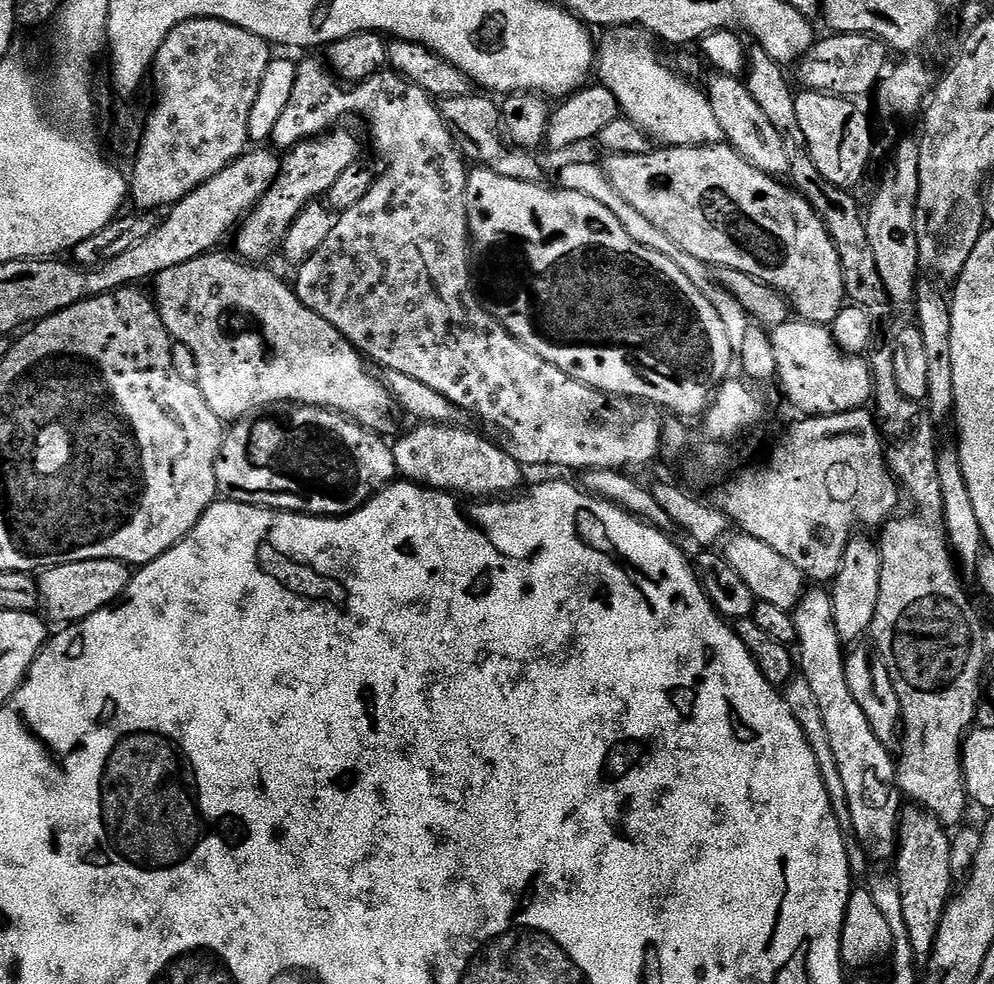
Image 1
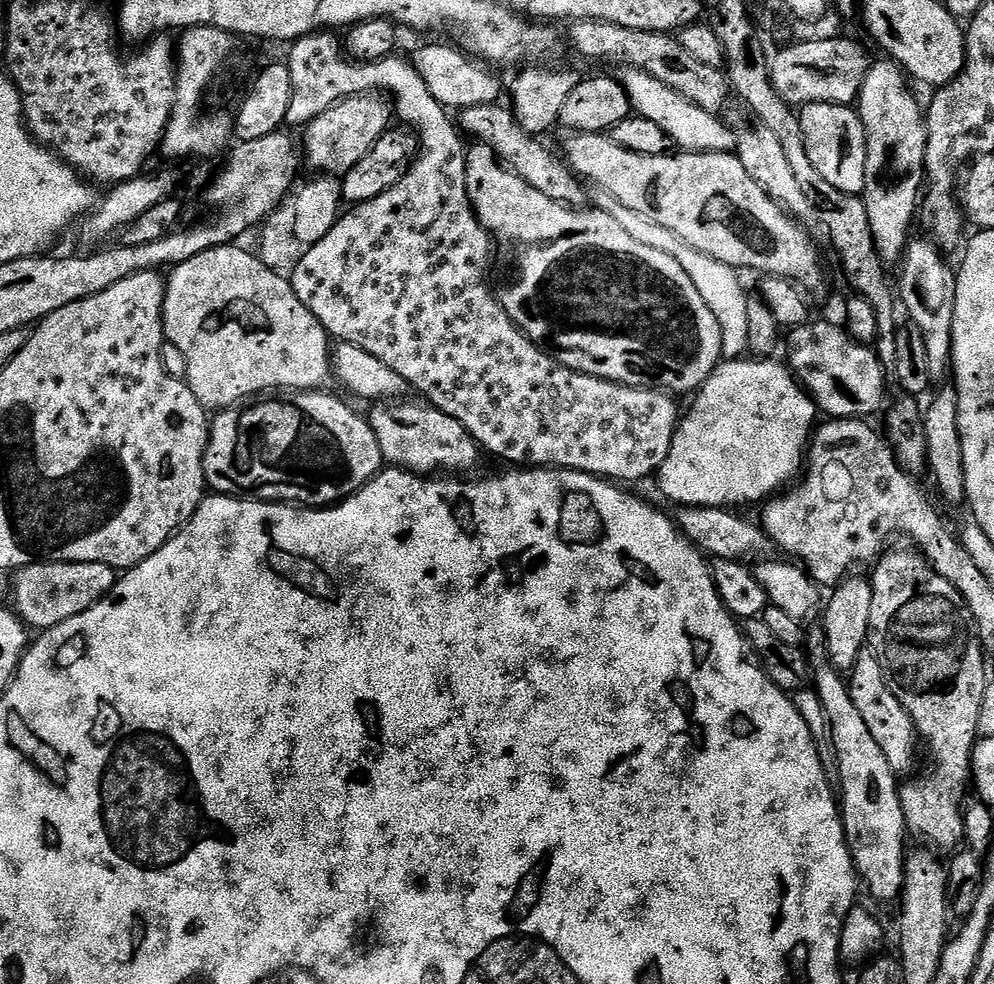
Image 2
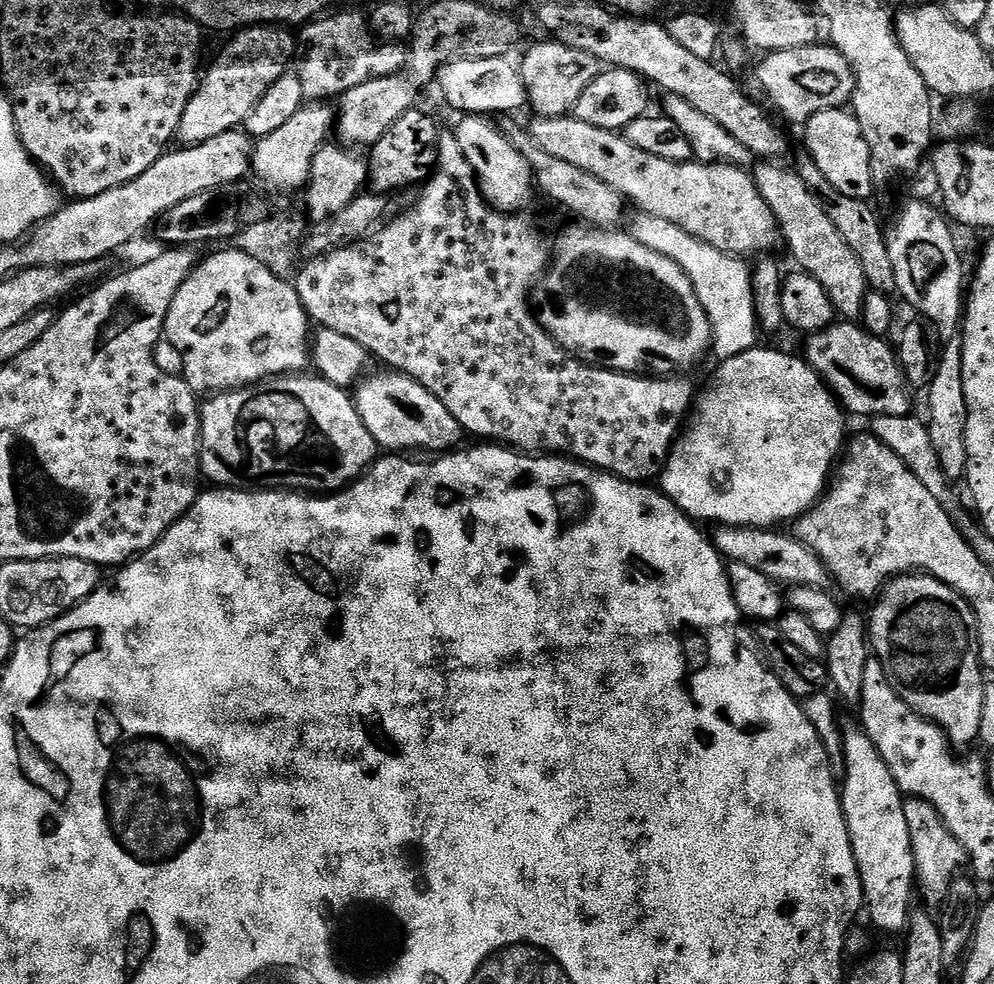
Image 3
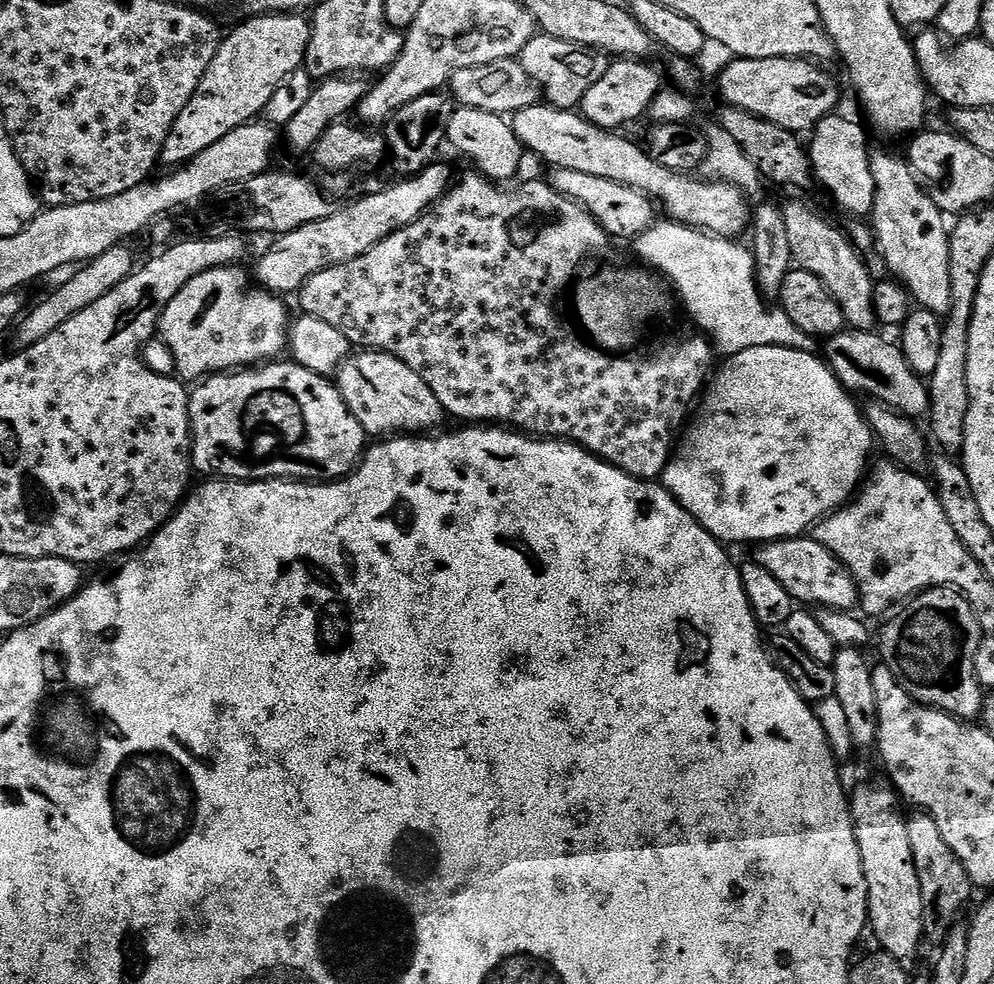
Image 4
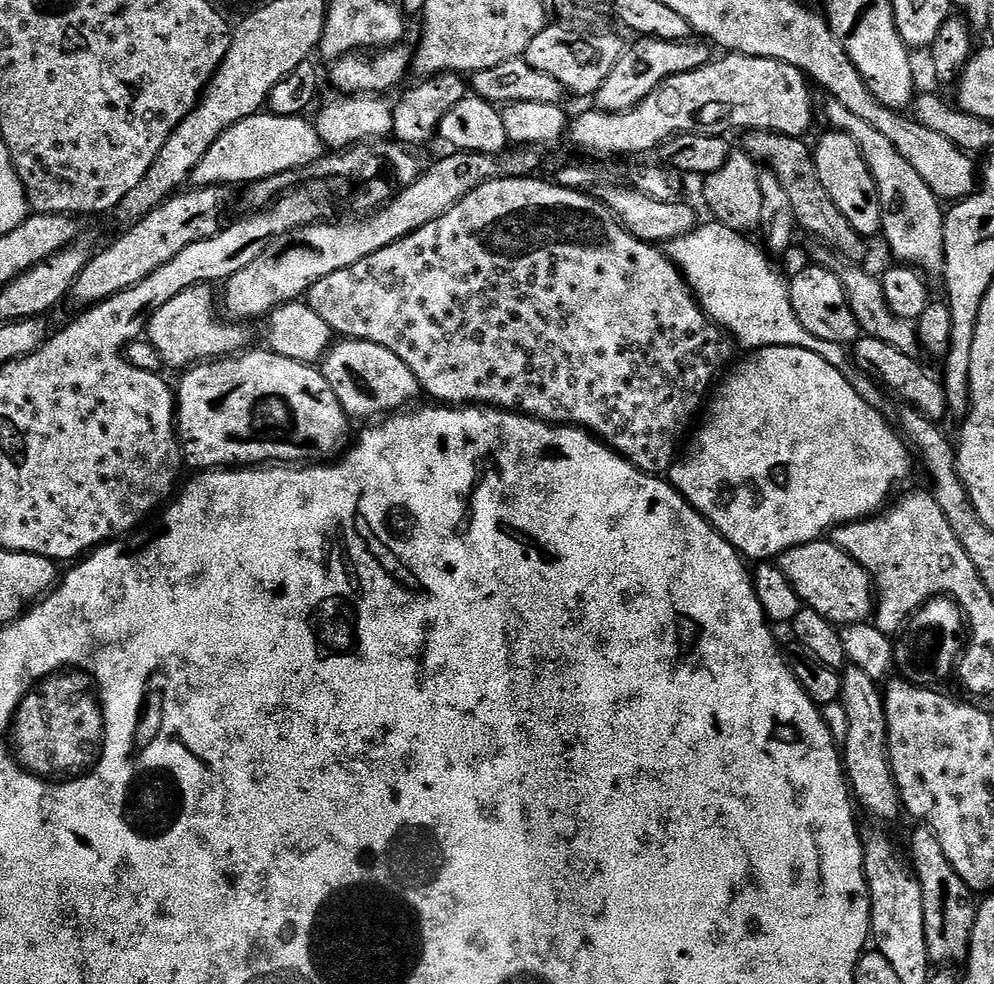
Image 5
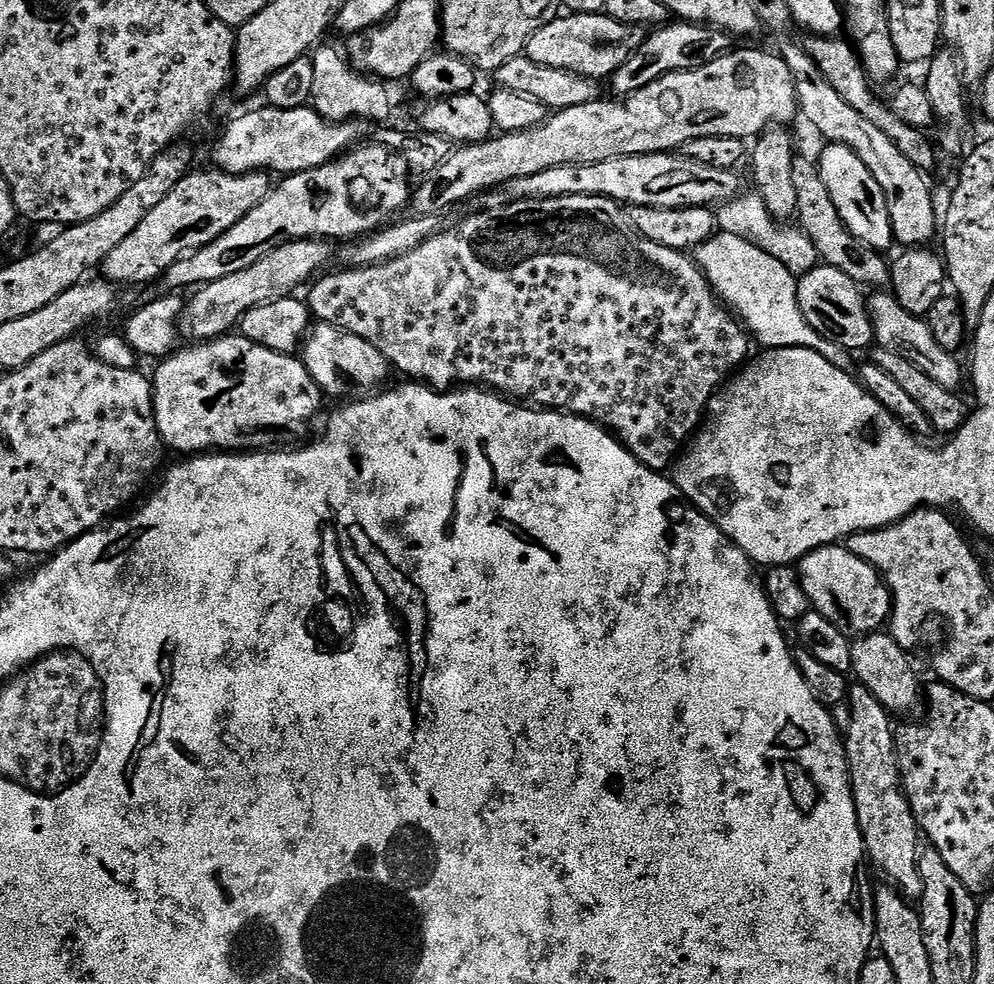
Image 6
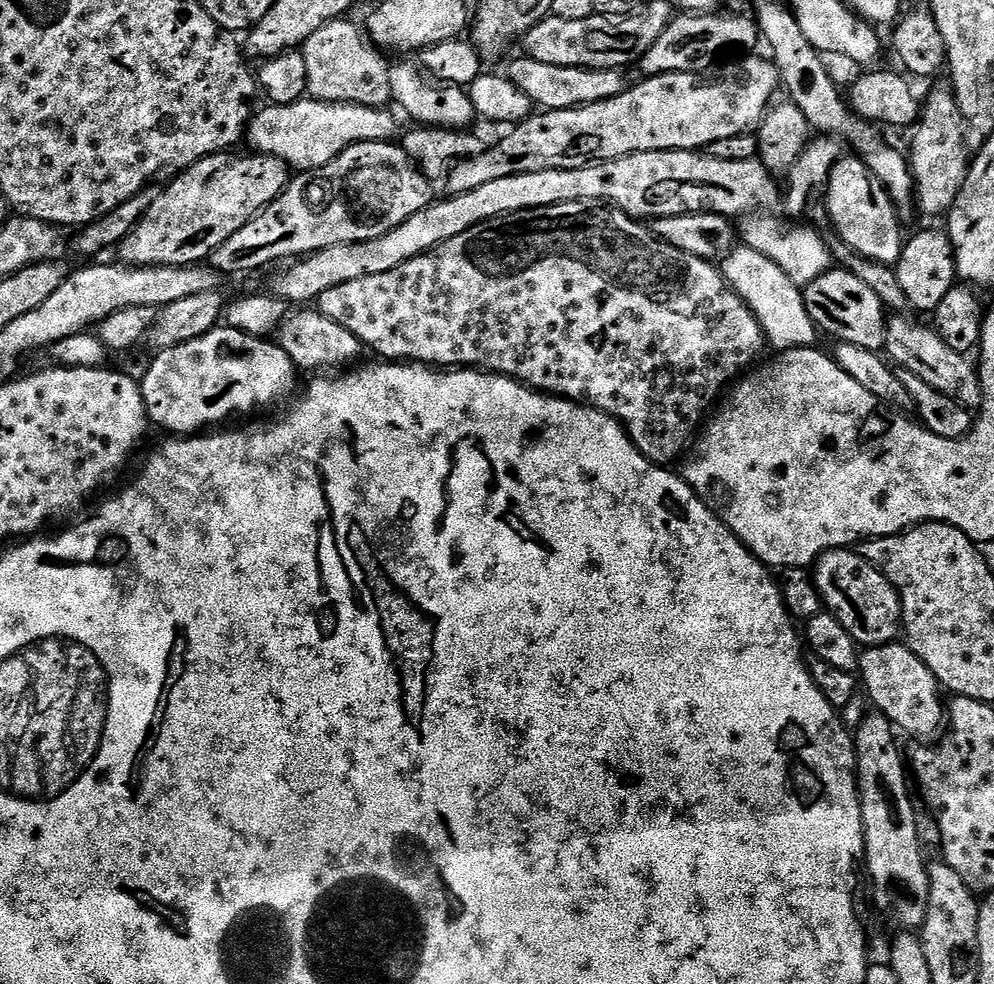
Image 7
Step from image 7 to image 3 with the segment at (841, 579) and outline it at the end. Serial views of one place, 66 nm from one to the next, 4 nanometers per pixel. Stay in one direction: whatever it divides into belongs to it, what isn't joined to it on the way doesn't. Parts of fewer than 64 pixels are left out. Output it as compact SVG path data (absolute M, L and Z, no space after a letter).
M721 524L711 533L713 546L728 562L743 562L745 566L754 566L754 570L762 570L772 580L782 586L814 586L827 589L830 584L828 567L805 546L797 536L784 533L784 530L771 528L739 528L729 524Z

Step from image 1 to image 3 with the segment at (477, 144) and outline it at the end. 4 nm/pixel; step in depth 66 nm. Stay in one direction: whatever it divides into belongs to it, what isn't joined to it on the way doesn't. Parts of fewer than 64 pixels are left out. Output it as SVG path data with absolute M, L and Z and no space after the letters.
M512 124L506 128L506 135L512 141L514 147L526 158L526 162L532 167L534 173L534 184L537 189L544 191L548 200L561 204L568 212L577 216L577 221L588 226L597 226L605 230L616 230L621 227L624 220L624 208L626 201L614 186L606 186L602 178L594 178L594 174L586 174L579 166L570 166L563 158L554 158L554 154L548 154L532 140L532 133L527 127L519 128Z

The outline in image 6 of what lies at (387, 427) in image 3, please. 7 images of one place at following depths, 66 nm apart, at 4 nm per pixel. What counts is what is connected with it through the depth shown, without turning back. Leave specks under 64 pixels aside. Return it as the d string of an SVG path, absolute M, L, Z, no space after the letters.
M317 323L309 331L302 345L302 359L321 392L329 397L344 396L347 392L352 398L367 397L373 390L384 386L379 384L386 383L390 373L389 360L382 350L378 350L366 338L335 328L333 324Z

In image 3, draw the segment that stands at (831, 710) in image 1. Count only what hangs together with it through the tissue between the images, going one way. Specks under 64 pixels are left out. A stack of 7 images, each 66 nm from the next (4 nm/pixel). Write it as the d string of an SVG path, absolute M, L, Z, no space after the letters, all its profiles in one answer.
M863 727L843 729L844 734L844 770L842 773L842 803L844 817L848 823L850 842L854 850L854 862L858 866L858 874L864 887L866 912L872 915L872 924L884 932L903 933L909 925L909 917L914 911L912 895L918 892L916 882L916 863L910 846L910 829L906 826L904 813L905 797L896 784L894 774L890 774L890 766L878 754L878 746L870 742Z

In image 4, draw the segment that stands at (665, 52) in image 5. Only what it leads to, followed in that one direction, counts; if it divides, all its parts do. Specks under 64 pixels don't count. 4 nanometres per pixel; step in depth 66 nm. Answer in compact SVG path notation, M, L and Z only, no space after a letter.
M616 58L609 63L606 74L602 74L602 78L598 78L598 82L586 90L578 111L596 128L620 130L623 124L634 123L643 112L645 115L651 109L652 99L661 90L660 72L652 62Z

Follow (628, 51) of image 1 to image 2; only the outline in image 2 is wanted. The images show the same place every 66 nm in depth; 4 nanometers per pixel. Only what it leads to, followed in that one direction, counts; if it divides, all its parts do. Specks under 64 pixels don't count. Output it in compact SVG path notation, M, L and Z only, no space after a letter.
M625 67L621 84L626 89L633 106L633 111L650 122L662 126L662 130L681 150L687 152L732 152L736 149L737 133L731 131L720 119L719 115L702 110L700 106L690 102L677 91L666 87L660 80L638 68Z

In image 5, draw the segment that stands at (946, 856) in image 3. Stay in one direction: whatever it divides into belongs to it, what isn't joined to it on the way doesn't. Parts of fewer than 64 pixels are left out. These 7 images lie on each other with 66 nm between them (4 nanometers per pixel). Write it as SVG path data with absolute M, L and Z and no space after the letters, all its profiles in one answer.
M926 826L917 827L917 832L912 836L912 856L910 855L910 867L914 873L914 879L922 886L922 914L926 918L926 950L929 951L931 963L936 966L956 966L956 963L967 961L968 948L972 945L972 931L976 921L978 907L977 897L962 882L958 870L950 866L950 858L942 850L942 842Z

